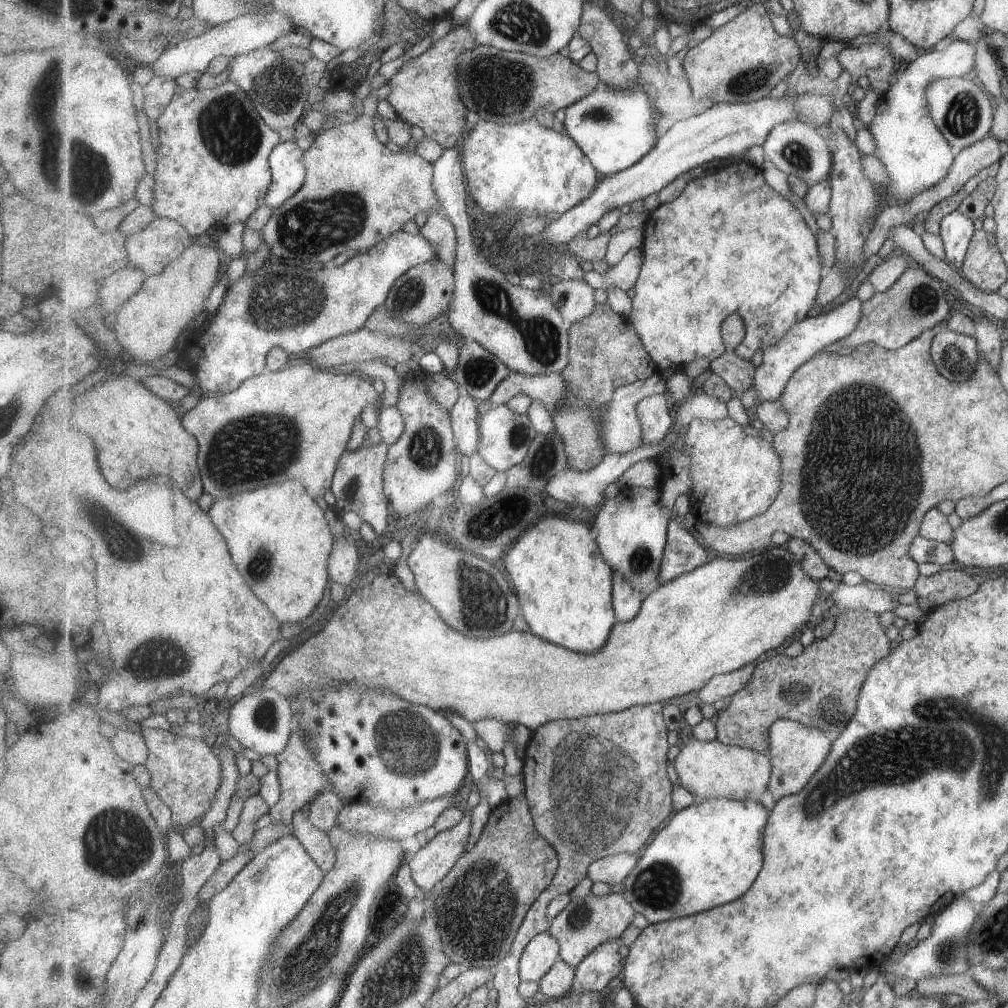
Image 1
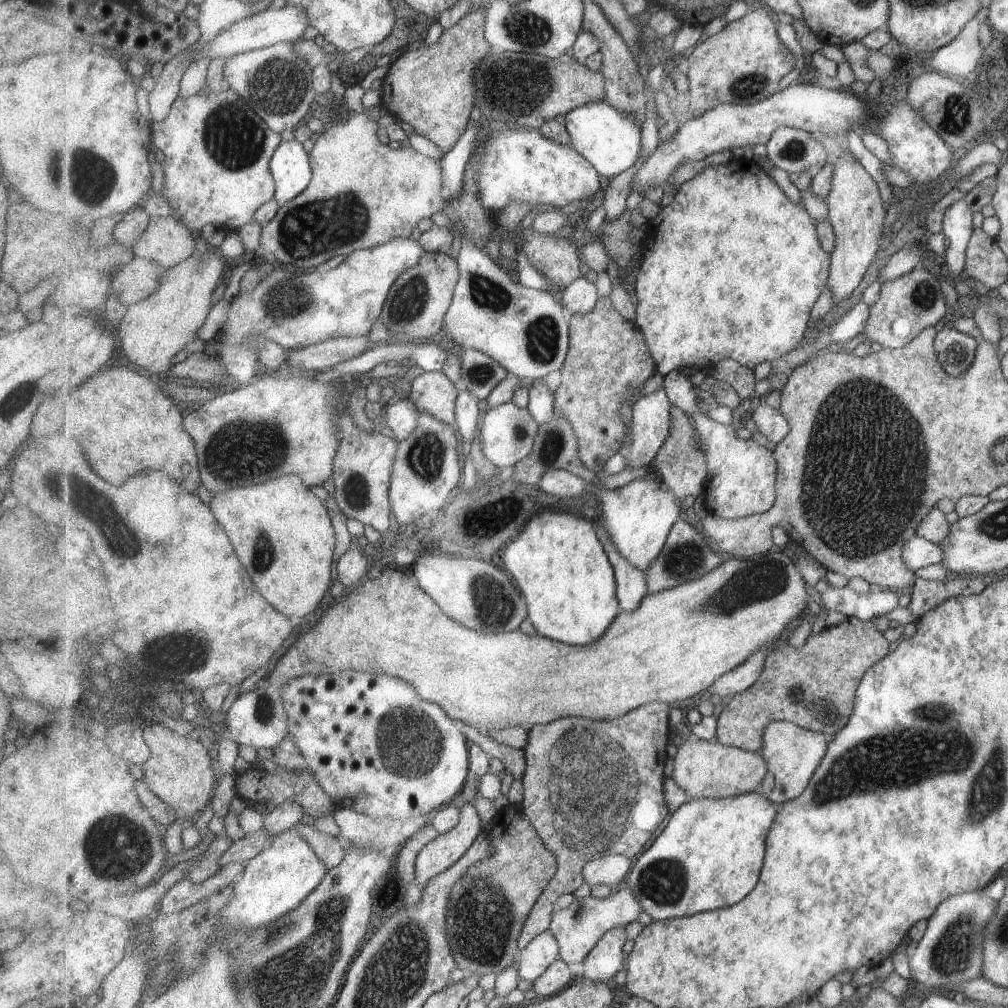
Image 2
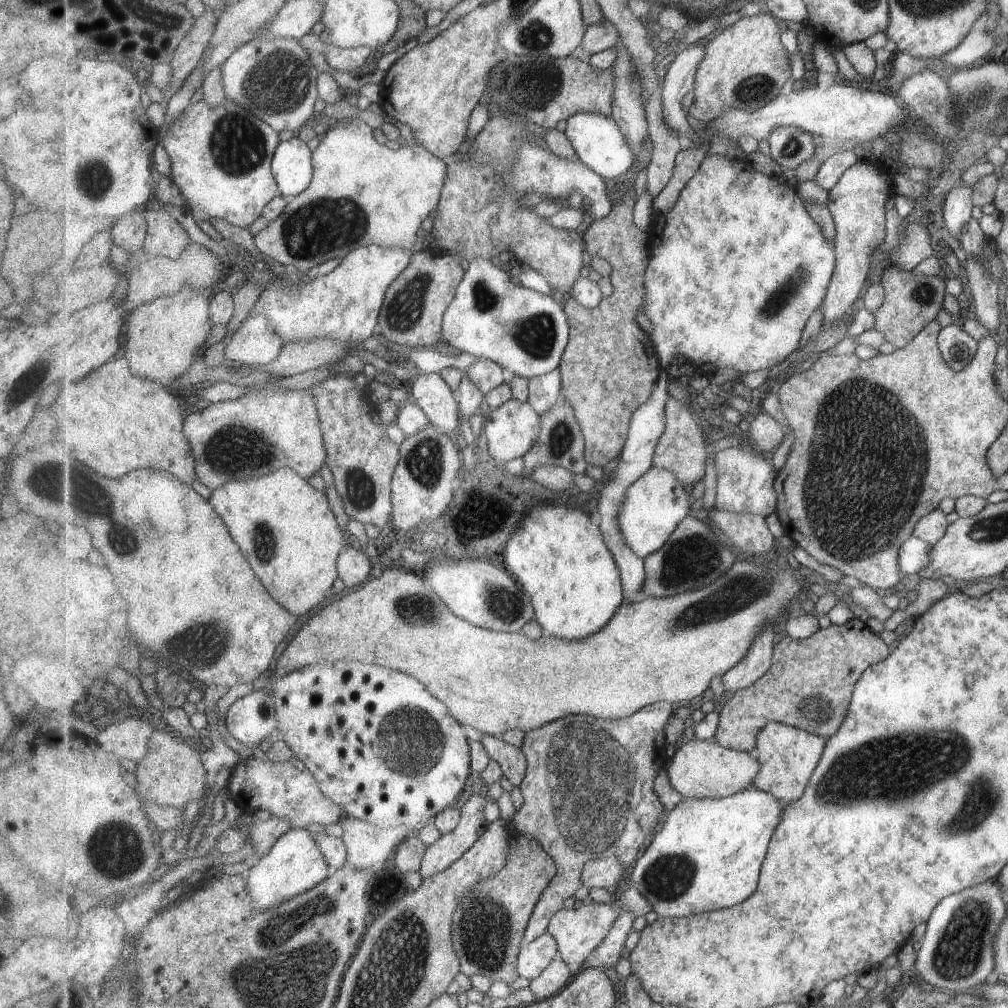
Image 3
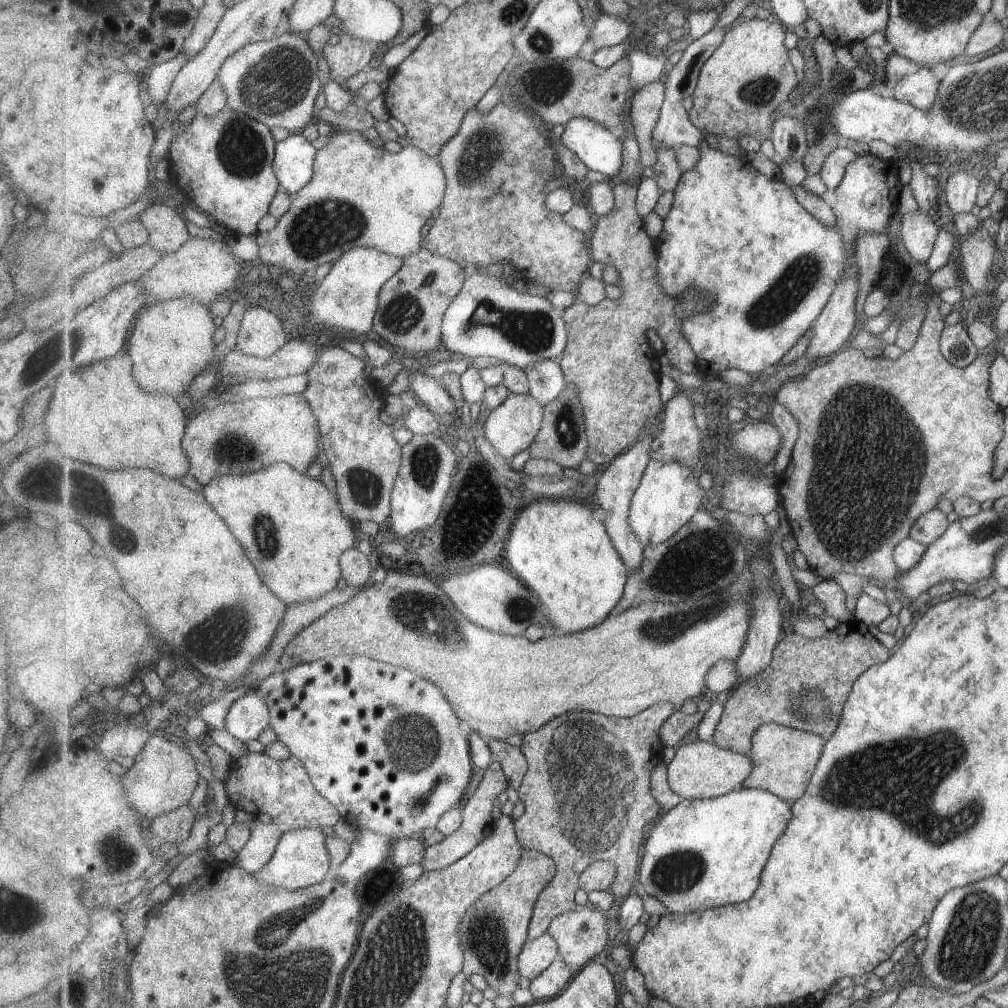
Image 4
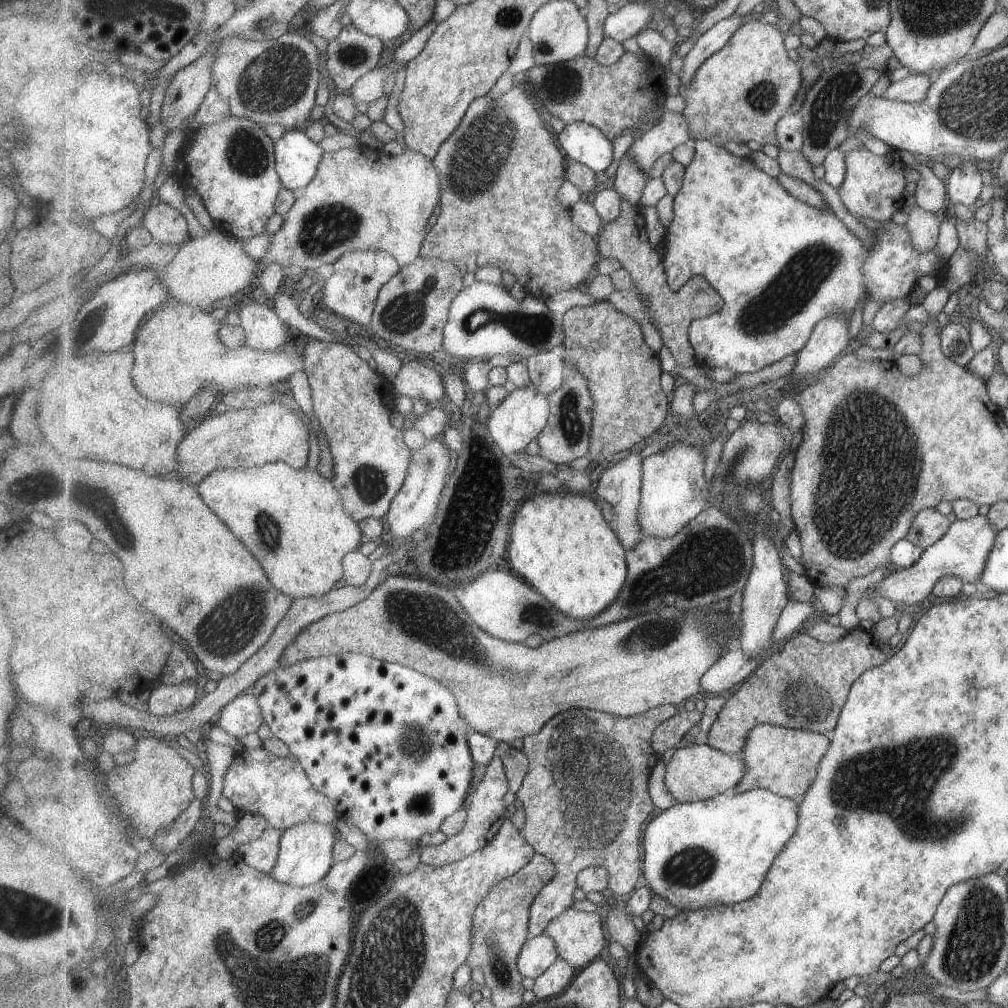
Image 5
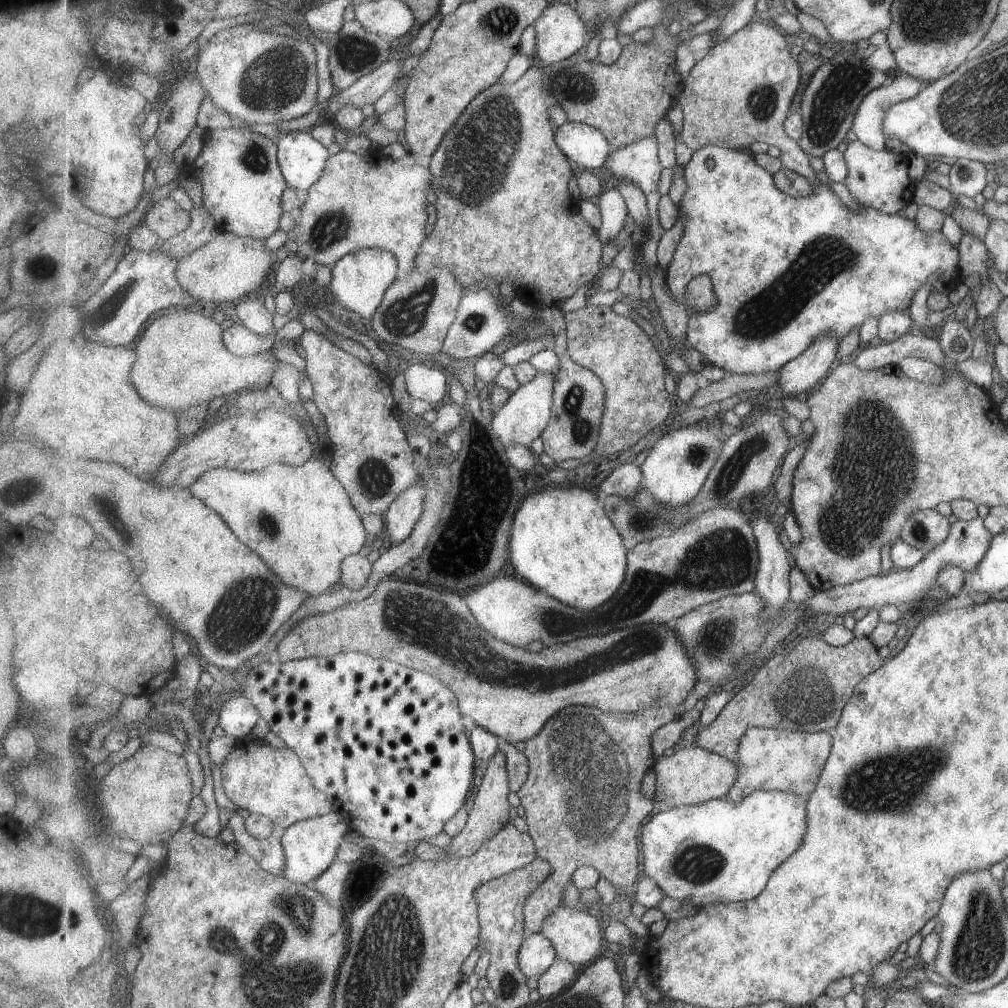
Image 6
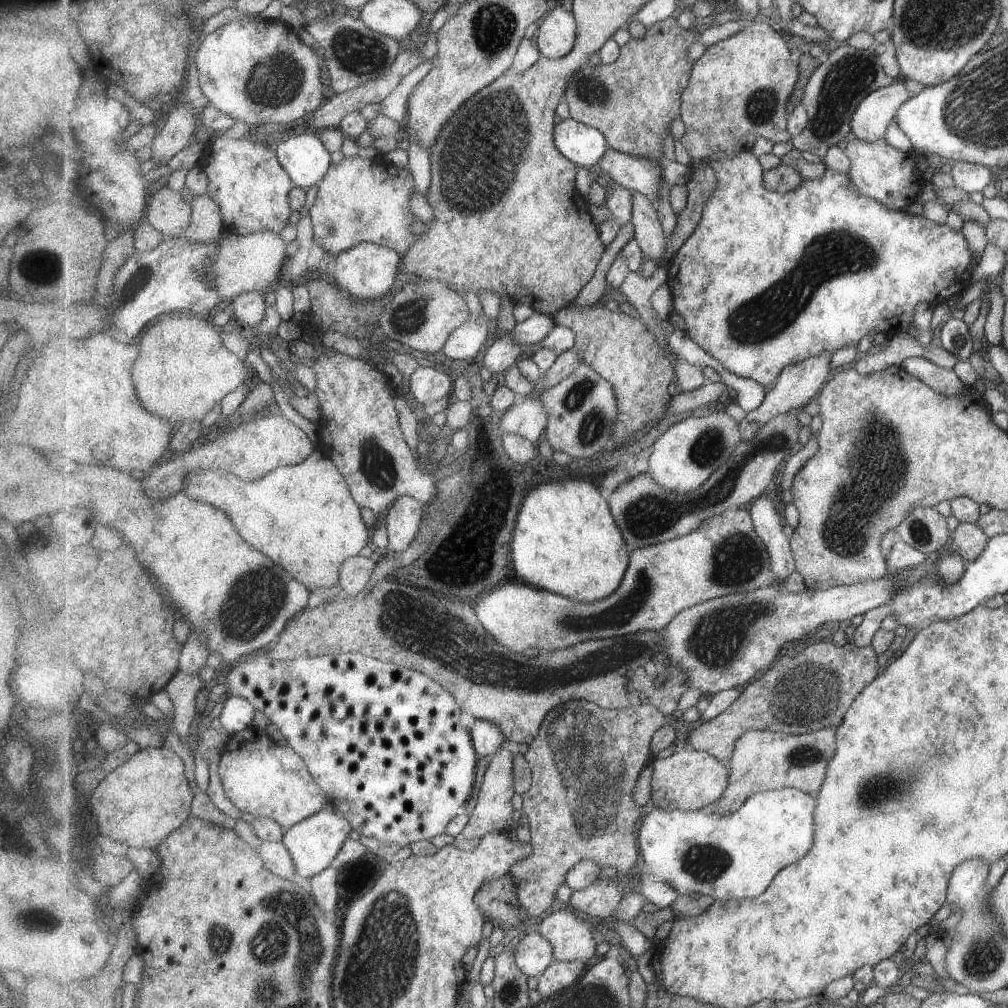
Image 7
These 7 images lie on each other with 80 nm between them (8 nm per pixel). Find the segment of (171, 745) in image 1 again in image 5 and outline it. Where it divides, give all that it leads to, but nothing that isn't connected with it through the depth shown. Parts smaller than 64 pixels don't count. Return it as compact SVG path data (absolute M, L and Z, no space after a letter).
M154 737L141 739L135 746L134 754L133 761L122 765L115 764L106 777L109 790L119 802L119 808L131 818L128 822L135 828L133 836L153 840L159 830L167 829L195 800L195 768L193 762L179 756L163 740Z

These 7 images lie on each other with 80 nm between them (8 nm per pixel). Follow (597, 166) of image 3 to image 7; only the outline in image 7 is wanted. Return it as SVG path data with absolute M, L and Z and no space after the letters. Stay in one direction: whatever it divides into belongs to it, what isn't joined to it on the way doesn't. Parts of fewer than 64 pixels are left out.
M575 119L560 120L555 135L559 150L579 166L596 168L609 150L601 130Z

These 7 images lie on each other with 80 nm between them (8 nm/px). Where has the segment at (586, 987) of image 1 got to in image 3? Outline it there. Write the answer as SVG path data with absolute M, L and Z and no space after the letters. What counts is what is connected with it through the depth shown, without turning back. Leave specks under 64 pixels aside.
M625 909L624 913L620 914L611 932L595 950L597 955L595 966L598 969L613 968L614 964L617 964L617 960L623 956L623 953L626 953L625 940L634 930L633 923L636 918L637 916L632 910Z

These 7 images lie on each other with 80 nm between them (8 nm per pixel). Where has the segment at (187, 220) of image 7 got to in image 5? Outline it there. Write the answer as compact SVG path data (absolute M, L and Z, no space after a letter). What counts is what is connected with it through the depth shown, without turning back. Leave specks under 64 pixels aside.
M163 201L151 204L141 223L151 231L155 243L183 244L189 238L187 218Z

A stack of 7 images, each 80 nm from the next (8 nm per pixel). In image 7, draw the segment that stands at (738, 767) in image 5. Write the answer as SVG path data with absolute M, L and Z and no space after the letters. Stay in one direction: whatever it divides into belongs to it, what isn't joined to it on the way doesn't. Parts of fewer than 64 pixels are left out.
M685 747L681 751L674 752L670 757L654 759L654 775L652 778L651 800L657 809L680 810L688 813L701 810L707 805L713 806L727 790L730 779L730 768L728 762L718 759L716 756L702 750Z

